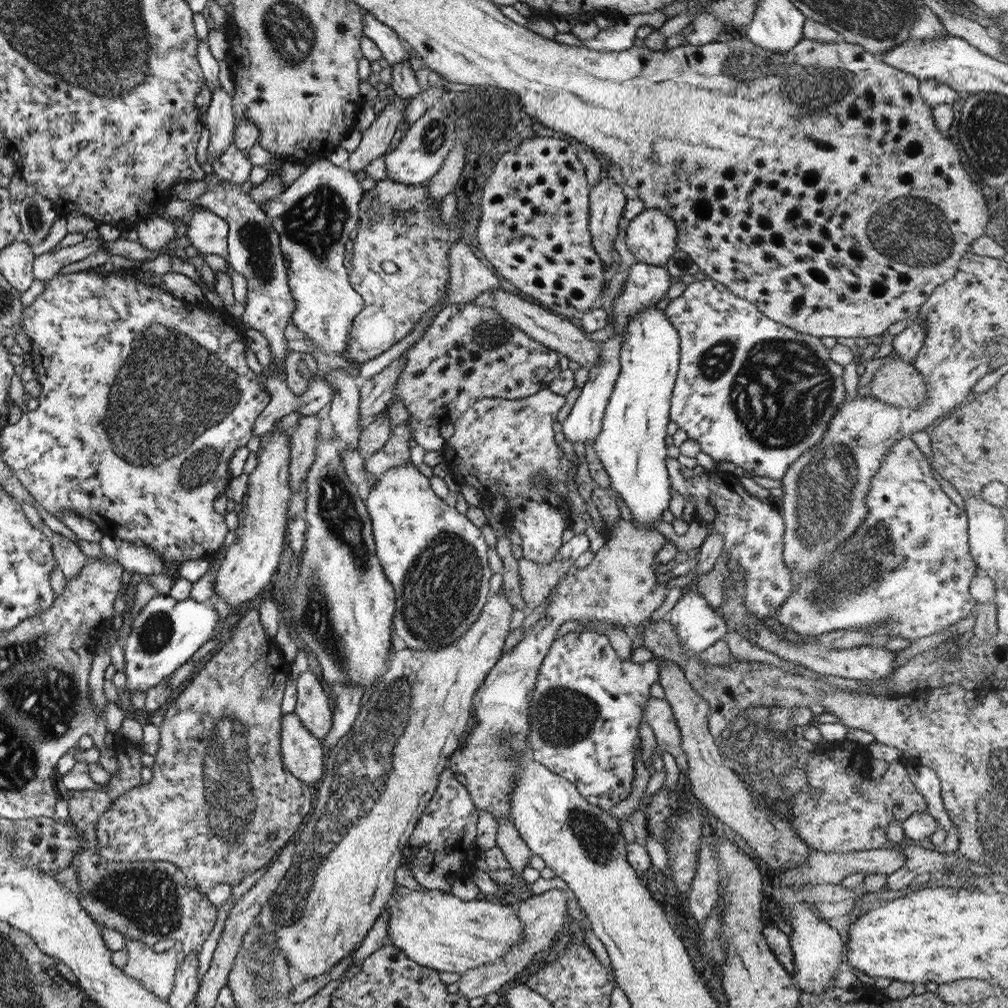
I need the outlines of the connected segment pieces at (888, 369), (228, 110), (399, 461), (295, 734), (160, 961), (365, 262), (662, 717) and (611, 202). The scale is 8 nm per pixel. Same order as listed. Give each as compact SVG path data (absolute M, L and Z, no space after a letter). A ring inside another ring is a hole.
M886 360L869 381L865 391L886 405L915 410L926 400L926 384L914 365Z
M219 85L212 90L210 103L201 118L209 128L207 163L211 164L232 142L237 121L232 111L232 98Z
M409 415L407 420L391 429L388 441L377 452L365 456L364 471L367 476L379 476L391 467L411 463L408 447L408 439L411 436L406 424L413 427L414 422L418 423Z
M294 713L281 716L281 763L297 780L316 785L323 774L325 753L321 740L307 732Z
M124 938L127 962L122 967L125 976L136 980L147 992L160 1000L167 1000L174 987L176 947L161 953L154 952L133 939Z
M390 179L378 180L376 181L375 186L369 190L364 190L361 193L361 200L359 200L359 206L357 208L357 237L348 245L348 249L351 250L351 261L353 267L352 272L349 272L348 275L349 285L355 292L357 292L357 294L359 294L363 301L361 310L353 317L351 326L348 330L349 338L345 352L347 360L352 363L352 367L354 368L361 367L362 363L367 362L367 360L371 360L371 358L375 358L375 356L379 356L379 354L389 349L390 346L400 342L405 338L405 336L410 334L410 330L417 322L419 322L421 315L434 306L440 298L442 298L442 294L445 292L445 285L447 285L447 279L449 279L449 276L447 276L449 275L449 259L447 251L449 251L449 246L455 245L455 243L459 241L459 232L461 232L461 224L463 224L463 220L459 220L459 218L455 216L455 218L450 219L447 224L445 224L445 222L441 222L439 219L441 205L431 204L427 198L428 194L426 193L425 187L406 187L405 185L394 183ZM385 261L392 262L396 266L397 271L395 274L389 275L389 272L383 272L383 270L381 270L381 263Z
M649 696L643 709L643 722L652 730L657 748L673 756L675 765L683 773L687 769L687 758L681 752L681 737L667 702Z
M607 177L590 187L588 194L591 247L602 265L611 265L619 259L613 246L617 235L617 221L622 217L626 199L621 187Z

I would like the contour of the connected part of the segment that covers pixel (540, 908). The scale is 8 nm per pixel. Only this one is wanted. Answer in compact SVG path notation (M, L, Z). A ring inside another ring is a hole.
M549 889L541 894L532 895L526 900L519 901L514 907L524 930L522 940L517 946L510 948L497 963L477 966L461 973L457 992L455 992L459 996L469 1000L470 998L477 998L477 996L487 996L503 988L514 975L526 967L533 955L549 947L551 938L559 932L559 928L563 926L563 922L568 915L566 890Z

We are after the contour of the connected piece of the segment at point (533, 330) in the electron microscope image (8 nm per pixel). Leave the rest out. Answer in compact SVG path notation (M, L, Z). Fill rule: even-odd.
M492 288L485 290L494 294L493 308L506 320L509 324L519 327L527 337L539 342L539 344L551 349L555 353L565 355L568 360L579 363L580 367L589 369L598 360L600 360L599 343L589 340L587 334L572 320L565 319L559 315L555 315L545 309L517 297L515 292L507 292L501 288Z

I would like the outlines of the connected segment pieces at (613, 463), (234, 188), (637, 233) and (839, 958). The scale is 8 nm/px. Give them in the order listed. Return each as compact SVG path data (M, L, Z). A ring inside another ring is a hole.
M649 305L637 311L625 324L621 333L619 348L620 369L614 382L601 423L601 432L592 444L609 478L609 486L627 505L635 521L630 522L638 529L653 529L651 522L660 518L661 512L667 509L669 502L668 474L665 455L665 426L669 422L669 407L672 388L678 371L679 335L673 325L666 319L664 310Z
M231 184L230 187L215 185L210 191L206 190L199 196L195 203L227 223L227 263L233 268L233 272L245 278L247 284L245 310L240 320L245 328L257 330L266 339L270 364L273 362L278 367L284 368L283 361L288 346L283 336L283 329L293 312L294 300L287 287L286 261L279 249L279 236L273 231L271 221L266 219L261 208L250 199L246 186L240 184Z
M643 209L625 230L625 246L635 260L649 266L666 265L675 252L677 230L661 210Z
M801 901L793 903L789 912L786 913L787 922L791 926L791 934L788 943L793 955L795 974L793 980L799 990L811 994L822 994L831 985L833 974L839 970L844 957L840 953L841 936L833 929L827 920L822 919L811 903Z

